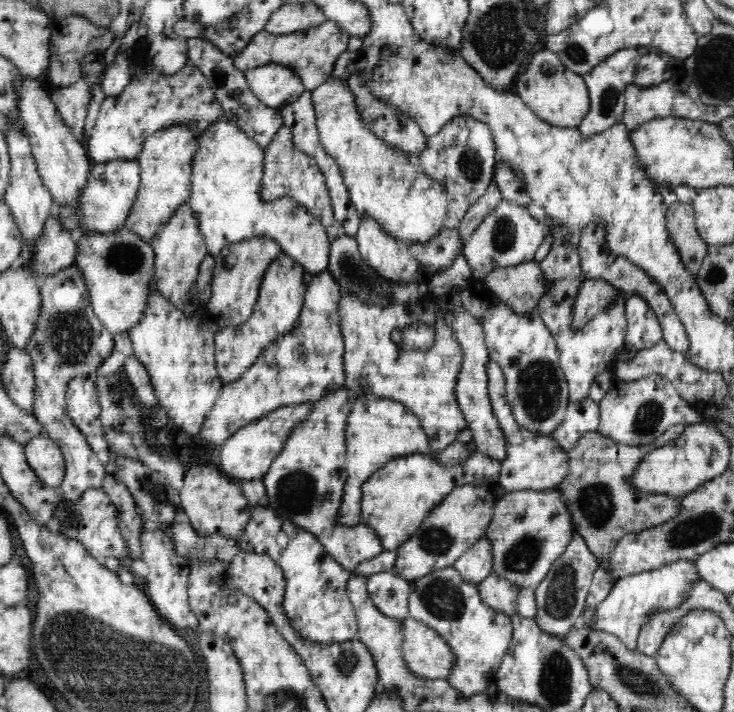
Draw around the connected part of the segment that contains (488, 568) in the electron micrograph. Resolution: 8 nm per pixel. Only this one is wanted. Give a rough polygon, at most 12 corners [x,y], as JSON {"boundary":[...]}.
{"boundary":[[487,538],[477,540],[453,569],[464,582],[477,584],[492,570]]}

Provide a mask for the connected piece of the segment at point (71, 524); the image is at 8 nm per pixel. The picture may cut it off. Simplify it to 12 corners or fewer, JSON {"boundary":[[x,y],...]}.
{"boundary":[[104,489],[58,504],[49,531],[80,541],[100,563],[128,556]]}

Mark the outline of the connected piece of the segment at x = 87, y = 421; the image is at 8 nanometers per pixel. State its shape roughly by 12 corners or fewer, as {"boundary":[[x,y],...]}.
{"boundary":[[74,376],[65,392],[69,418],[96,455],[110,450],[98,391]]}

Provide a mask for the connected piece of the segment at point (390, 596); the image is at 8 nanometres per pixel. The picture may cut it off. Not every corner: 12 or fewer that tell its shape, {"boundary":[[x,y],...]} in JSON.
{"boundary":[[396,570],[367,576],[384,616],[408,616],[412,582]]}

